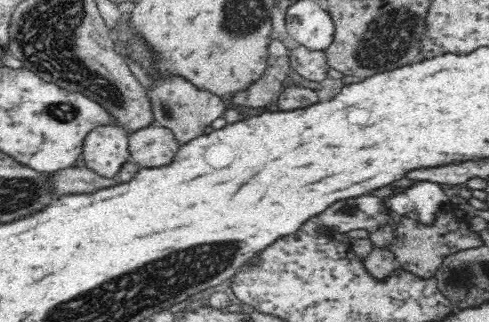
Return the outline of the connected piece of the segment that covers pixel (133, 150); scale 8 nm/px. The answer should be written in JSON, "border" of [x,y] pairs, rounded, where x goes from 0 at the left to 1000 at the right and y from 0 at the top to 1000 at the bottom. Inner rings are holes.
{"border":[[[317,382],[262,407],[266,494],[284,519],[346,512],[366,453],[368,441],[350,404]]]}

